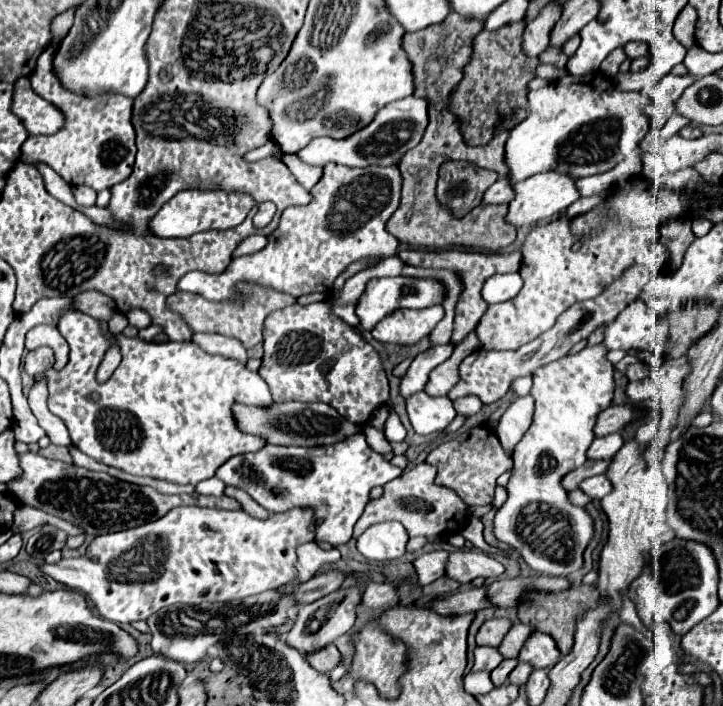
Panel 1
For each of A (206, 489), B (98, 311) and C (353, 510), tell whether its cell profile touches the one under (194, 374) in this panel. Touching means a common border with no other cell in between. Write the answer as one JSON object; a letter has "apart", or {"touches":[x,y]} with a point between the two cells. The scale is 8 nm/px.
{"A":{"touches":[205,479]},"B":{"touches":[87,314]},"C":{"touches":[237,455]}}

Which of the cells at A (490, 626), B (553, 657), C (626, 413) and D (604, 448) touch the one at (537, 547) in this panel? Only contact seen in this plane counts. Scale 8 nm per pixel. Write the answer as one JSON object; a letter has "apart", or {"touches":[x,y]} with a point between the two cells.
{"A":"apart","B":"apart","C":{"touches":[596,420]},"D":{"touches":[588,448]}}

